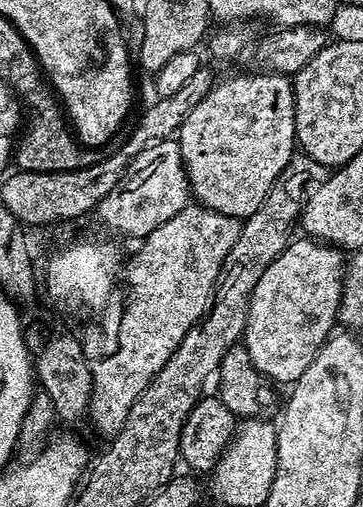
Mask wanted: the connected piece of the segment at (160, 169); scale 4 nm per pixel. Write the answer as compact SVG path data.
M166 139L134 152L128 172L97 204L95 217L113 233L143 239L148 233L155 231L155 227L179 215L179 211L186 209L190 201L189 181L185 178L185 167L181 164L181 148L176 140Z

